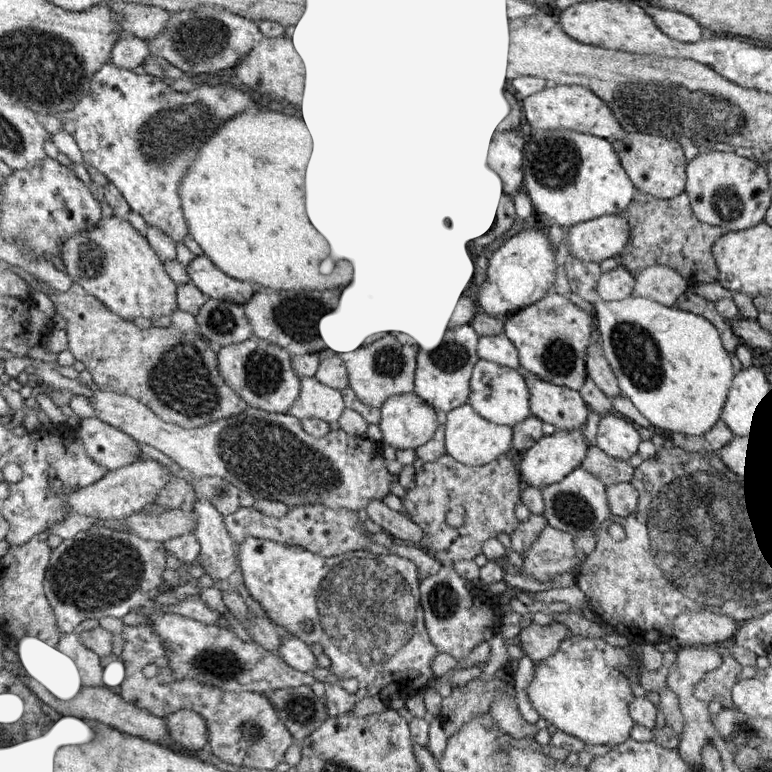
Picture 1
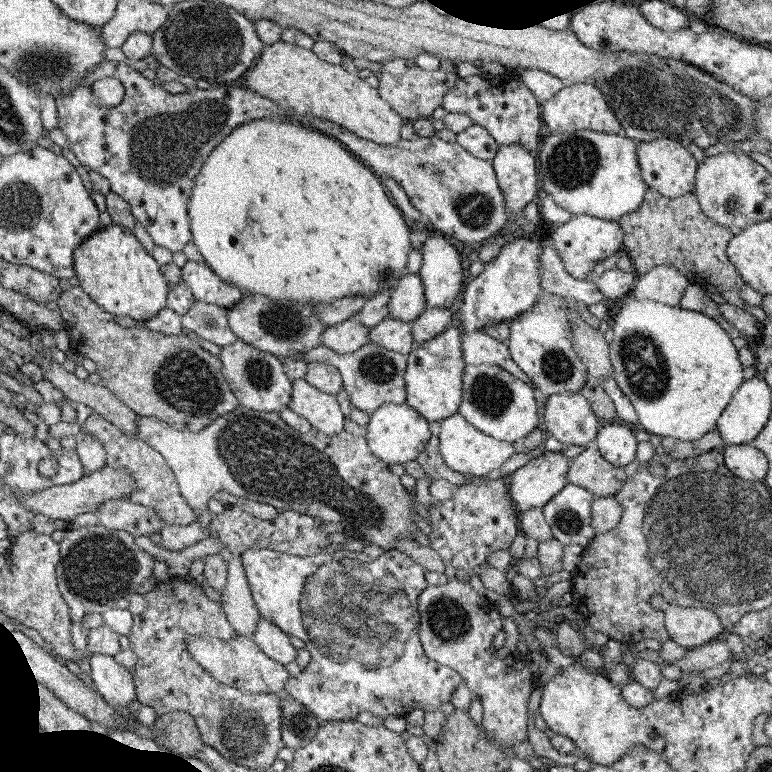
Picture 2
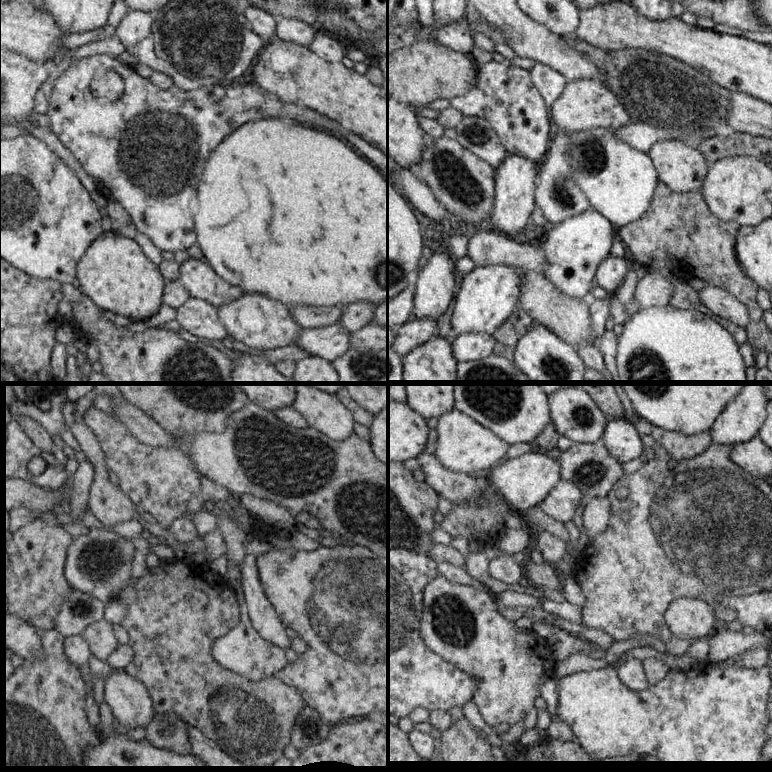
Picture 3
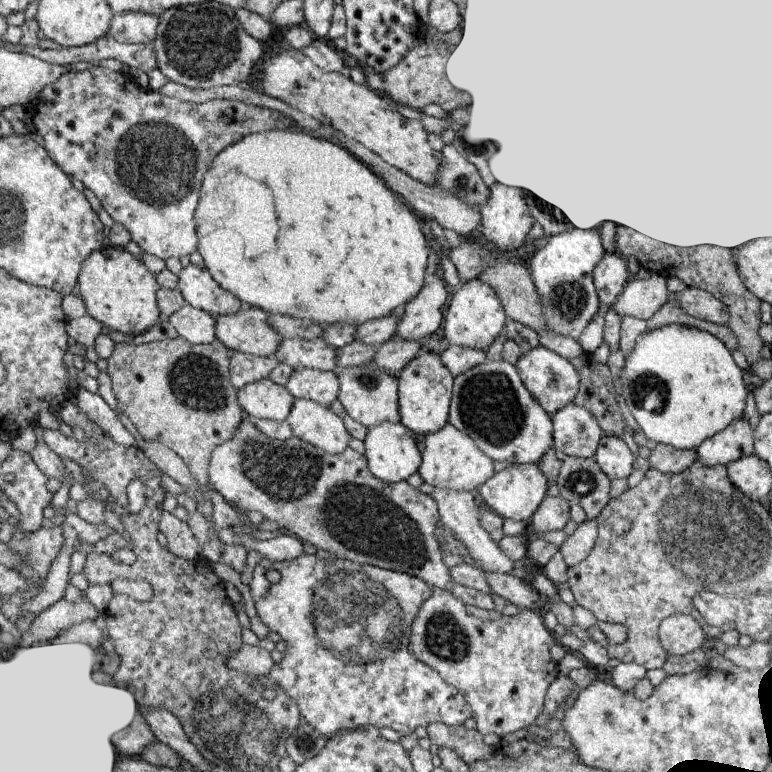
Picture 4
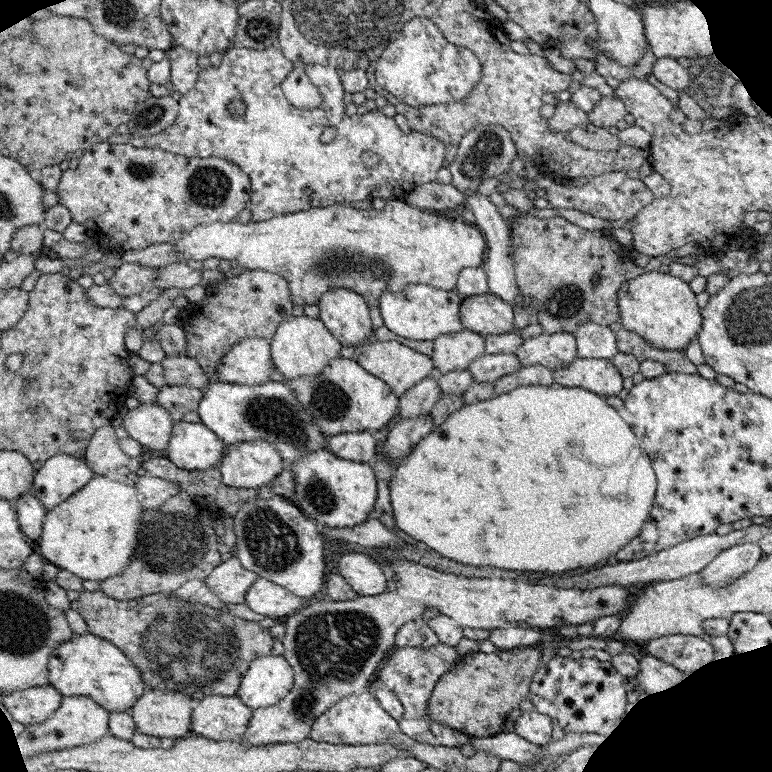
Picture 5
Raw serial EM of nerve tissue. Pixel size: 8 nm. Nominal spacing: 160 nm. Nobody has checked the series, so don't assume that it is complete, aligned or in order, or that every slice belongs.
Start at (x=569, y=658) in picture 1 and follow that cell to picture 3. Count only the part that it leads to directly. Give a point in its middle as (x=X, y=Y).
(x=709, y=723)

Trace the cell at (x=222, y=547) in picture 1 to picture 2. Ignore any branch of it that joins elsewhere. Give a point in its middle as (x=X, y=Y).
(x=254, y=455)

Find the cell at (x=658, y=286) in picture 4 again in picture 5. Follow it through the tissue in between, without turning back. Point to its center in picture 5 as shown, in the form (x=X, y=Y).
(x=227, y=581)

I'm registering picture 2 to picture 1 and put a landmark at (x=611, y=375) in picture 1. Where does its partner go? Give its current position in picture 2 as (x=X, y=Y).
(x=618, y=374)

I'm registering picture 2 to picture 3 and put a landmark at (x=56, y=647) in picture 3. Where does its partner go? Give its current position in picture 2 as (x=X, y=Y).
(x=50, y=653)

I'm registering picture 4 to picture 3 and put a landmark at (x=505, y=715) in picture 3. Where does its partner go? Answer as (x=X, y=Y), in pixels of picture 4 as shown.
(x=502, y=726)

